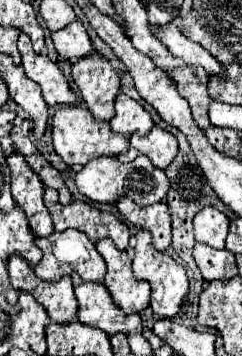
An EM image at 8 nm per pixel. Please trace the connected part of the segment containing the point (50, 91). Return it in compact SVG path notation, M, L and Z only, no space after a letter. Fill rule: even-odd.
M21 33L21 37L19 37L19 53L23 57L21 65L23 65L25 75L41 87L43 99L47 105L51 105L51 107L71 105L77 101L77 97L71 91L61 69L55 63L51 63L47 57L37 55L31 47L31 39L27 39L25 33Z

